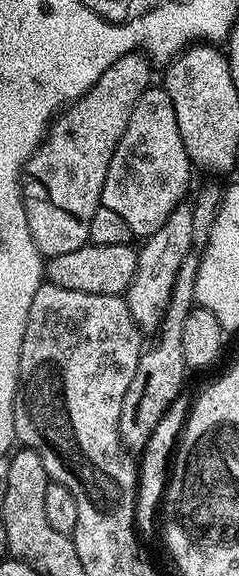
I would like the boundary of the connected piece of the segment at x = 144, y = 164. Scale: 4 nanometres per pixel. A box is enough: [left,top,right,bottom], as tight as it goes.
[101,85,193,239]

